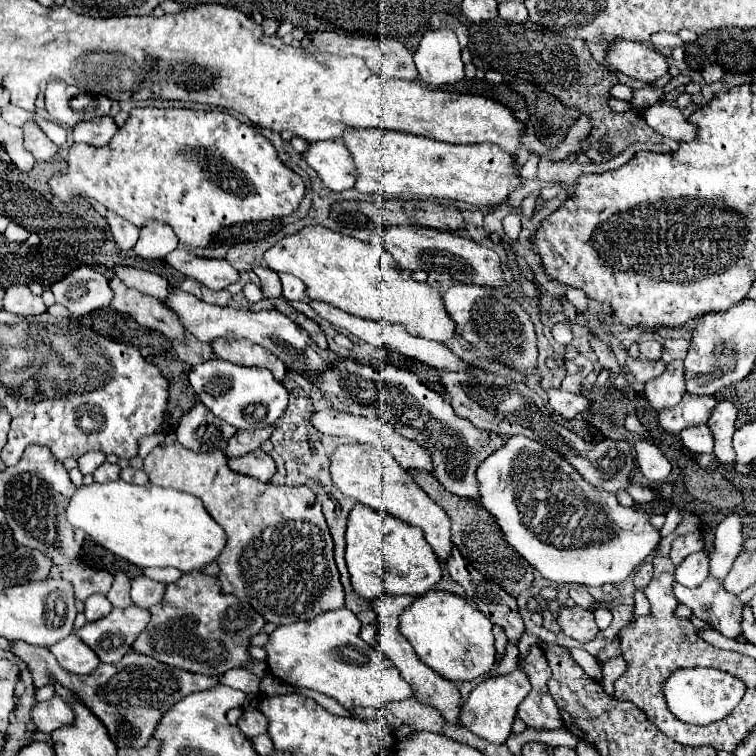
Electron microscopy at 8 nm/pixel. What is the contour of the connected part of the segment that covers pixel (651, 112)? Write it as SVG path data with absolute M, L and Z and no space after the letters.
M657 102L649 106L643 112L645 122L661 136L671 138L675 142L693 142L697 138L695 124L691 124L679 108L667 104L667 102Z

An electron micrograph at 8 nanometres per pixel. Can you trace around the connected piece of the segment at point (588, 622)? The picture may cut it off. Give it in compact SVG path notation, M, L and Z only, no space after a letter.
M563 606L558 611L557 621L560 631L565 636L575 638L581 644L591 642L599 632L599 628L593 620L593 612L581 608L581 606Z

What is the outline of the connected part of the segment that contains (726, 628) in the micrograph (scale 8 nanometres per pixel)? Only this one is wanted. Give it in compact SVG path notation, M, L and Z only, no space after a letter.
M707 578L697 588L687 588L681 584L673 584L675 598L689 606L697 618L705 618L727 638L735 638L741 634L741 610L743 604L735 594L729 594L721 582L715 578Z

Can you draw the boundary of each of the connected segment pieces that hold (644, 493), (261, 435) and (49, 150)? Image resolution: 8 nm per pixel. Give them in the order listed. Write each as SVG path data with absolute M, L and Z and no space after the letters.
M629 486L627 492L633 496L633 500L637 504L647 504L647 502L655 500L655 492L651 488L645 488L645 486Z
M271 426L259 430L237 430L235 436L229 438L227 456L243 456L257 450L265 440L271 438Z
M33 122L25 124L23 126L23 132L25 132L23 146L33 154L35 160L51 160L57 154L57 146Z

